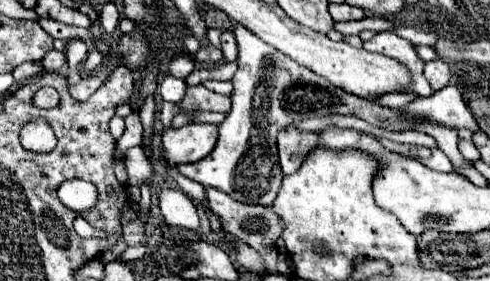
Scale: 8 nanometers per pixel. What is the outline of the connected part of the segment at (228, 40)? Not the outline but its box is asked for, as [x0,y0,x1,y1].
[222,31,238,61]

